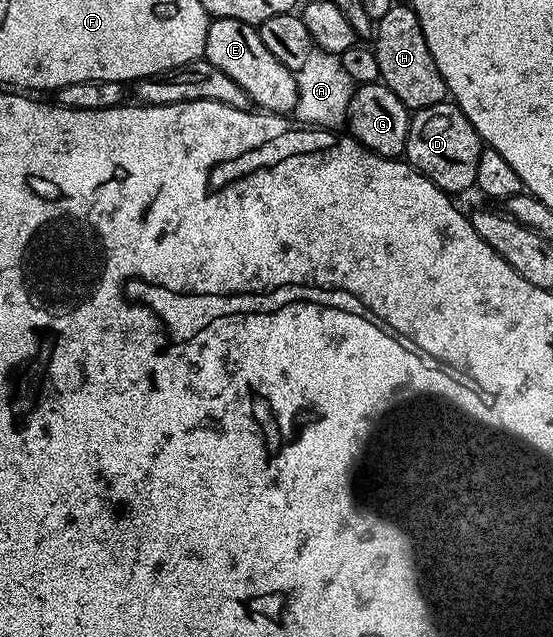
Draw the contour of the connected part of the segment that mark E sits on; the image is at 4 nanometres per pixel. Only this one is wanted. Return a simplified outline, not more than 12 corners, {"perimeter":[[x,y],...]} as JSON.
{"perimeter":[[213,18],[204,58],[253,100],[282,116],[297,76],[257,26]]}

